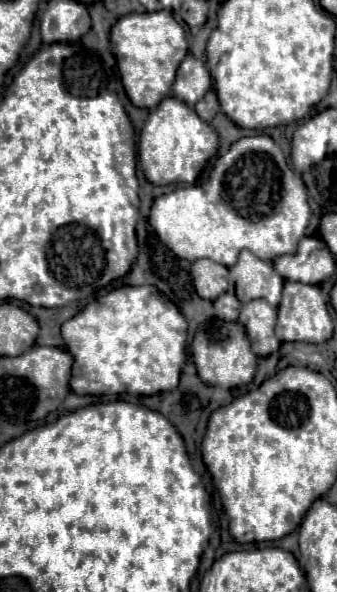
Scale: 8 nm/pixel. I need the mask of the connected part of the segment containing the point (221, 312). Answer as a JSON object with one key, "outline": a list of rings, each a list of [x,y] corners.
{"outline":[[[223,293],[221,297],[217,297],[213,301],[213,307],[215,307],[215,315],[223,321],[237,321],[241,311],[241,303],[233,293]]]}

